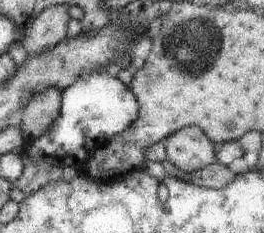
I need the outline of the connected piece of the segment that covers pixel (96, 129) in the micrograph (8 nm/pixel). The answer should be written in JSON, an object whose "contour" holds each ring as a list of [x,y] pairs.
{"contour":[[[106,70],[80,74],[78,81],[64,89],[61,95],[59,117],[39,139],[32,139],[22,147],[24,156],[30,160],[45,160],[52,168],[74,165],[82,168],[97,148],[123,133],[139,113],[137,100],[129,87]]]}

